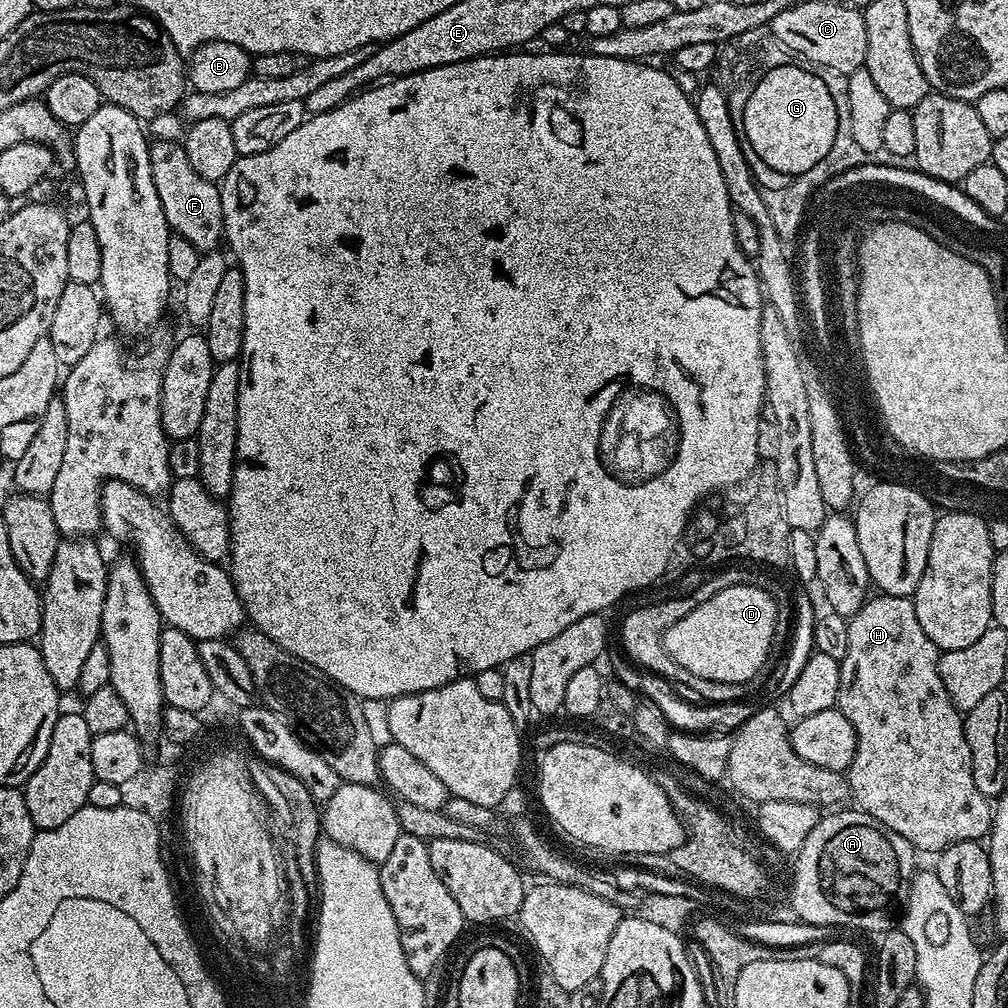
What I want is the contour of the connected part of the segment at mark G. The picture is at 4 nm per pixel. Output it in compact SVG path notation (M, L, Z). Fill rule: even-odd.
M795 62L770 70L754 87L744 112L742 136L747 147L752 148L758 158L762 158L766 167L775 166L777 170L784 172L809 170L808 164L817 164L817 158L824 156L824 151L830 150L838 129L838 112L835 110L834 98L826 88L826 84L822 78L816 76L815 71L799 66L804 67Z

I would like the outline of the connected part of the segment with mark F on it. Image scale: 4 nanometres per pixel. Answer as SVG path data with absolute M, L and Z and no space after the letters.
M153 139L148 146L148 153L150 154L150 170L154 174L154 186L158 188L158 202L162 202L162 214L166 214L166 222L168 223L169 229L173 233L176 232L189 244L192 248L197 248L197 253L203 254L205 252L211 252L217 247L216 243L221 243L224 235L224 215L222 214L222 198L220 197L220 189L217 181L207 180L202 178L202 174L198 174L198 170L194 170L194 166L190 166L190 158L186 158L186 150L184 149L183 143L174 140L160 140Z

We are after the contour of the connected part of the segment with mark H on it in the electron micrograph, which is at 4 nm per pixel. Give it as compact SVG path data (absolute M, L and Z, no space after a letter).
M873 595L865 600L848 621L850 630L850 646L846 646L846 658L840 661L840 681L838 682L838 708L849 719L857 738L857 748L853 762L846 771L846 779L850 789L851 799L856 799L855 807L861 812L870 814L870 818L878 818L882 826L890 826L894 834L902 834L906 842L910 842L917 853L932 852L938 854L946 846L954 846L954 842L966 842L967 840L983 841L987 837L992 826L993 805L989 797L983 796L978 786L974 786L974 774L970 766L970 746L966 746L966 734L964 733L964 716L959 708L950 702L950 694L946 694L946 686L942 686L942 674L940 673L941 651L930 638L926 638L926 630L918 623L916 605L906 596Z

